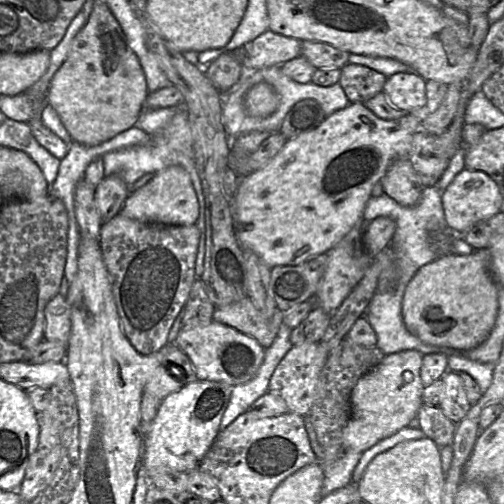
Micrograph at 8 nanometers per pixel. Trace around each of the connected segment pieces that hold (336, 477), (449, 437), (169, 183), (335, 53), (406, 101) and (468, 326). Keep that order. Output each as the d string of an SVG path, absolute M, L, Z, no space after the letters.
M345 451L344 455L329 464L322 464L324 479L322 497L347 486L351 482L352 473L361 453Z
M423 404L417 418L426 438L438 447L452 446L457 424L450 421L439 407Z
M171 165L155 173L144 186L131 192L119 214L141 222L190 226L199 217L199 202L188 172L180 165Z
M302 41L301 56L315 68L341 69L348 63L351 53L318 41Z
M413 71L387 77L383 92L395 108L405 113L417 110L427 102L426 81Z
M475 250L467 255L451 253L420 267L407 284L401 304L403 322L412 335L429 345L461 350L475 348L487 339L498 312L494 279Z

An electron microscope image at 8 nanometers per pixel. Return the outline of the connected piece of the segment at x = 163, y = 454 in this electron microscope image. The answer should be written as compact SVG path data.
M196 380L160 401L149 432L143 436L143 468L148 479L158 472L189 473L198 468L219 433L232 390L224 382Z

